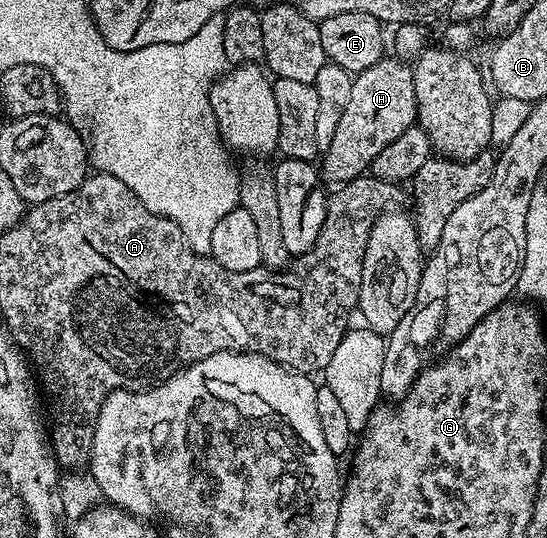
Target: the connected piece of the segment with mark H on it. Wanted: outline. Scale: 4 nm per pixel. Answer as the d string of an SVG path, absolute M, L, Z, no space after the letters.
M384 57L376 61L373 65L369 65L369 69L358 72L353 78L352 88L350 90L350 98L345 106L345 111L341 116L341 121L338 122L337 129L334 130L333 141L330 142L327 151L322 152L321 160L323 159L323 167L321 163L321 175L324 180L327 179L331 182L331 185L342 185L353 181L357 176L364 174L370 168L372 161L381 153L381 149L384 149L387 145L392 145L393 141L397 141L397 137L401 137L401 133L405 133L405 129L416 126L417 123L417 93L415 92L415 86L413 85L413 77L415 76L414 70L404 60L398 57Z

